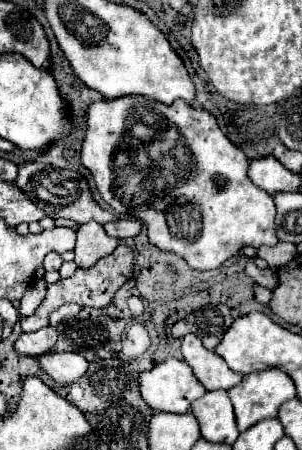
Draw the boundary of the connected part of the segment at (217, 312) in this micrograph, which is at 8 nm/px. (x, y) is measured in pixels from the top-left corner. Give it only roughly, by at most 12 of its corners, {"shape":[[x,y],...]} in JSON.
{"shape":[[209,304],[175,322],[181,340],[193,332],[215,350],[235,318],[225,304]]}

